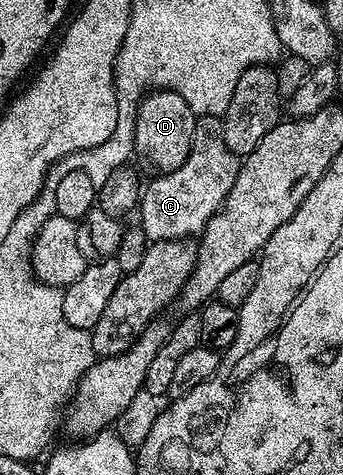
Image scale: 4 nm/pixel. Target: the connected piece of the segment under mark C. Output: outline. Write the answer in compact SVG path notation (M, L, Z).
M198 117L195 124L195 140L191 140L191 152L175 172L156 175L149 187L144 187L140 195L139 213L141 219L139 225L149 242L162 242L163 240L189 240L194 236L200 236L205 230L205 225L220 210L221 205L227 200L227 194L231 192L231 184L235 184L237 167L239 165L238 155L233 154L223 140L223 128L221 118Z

